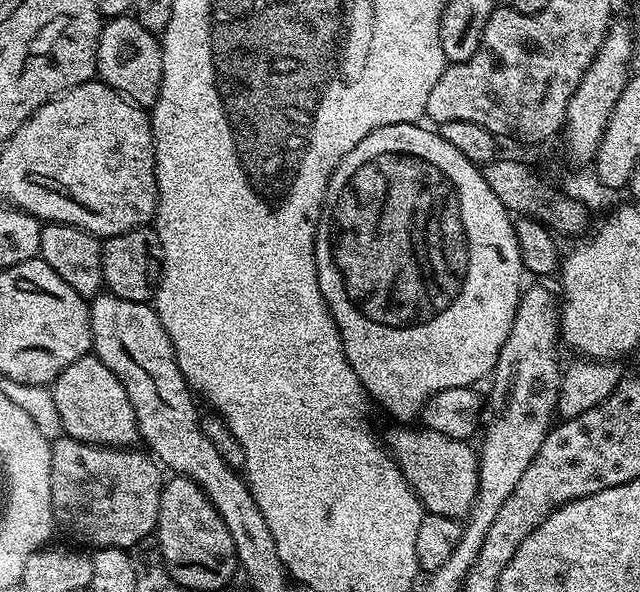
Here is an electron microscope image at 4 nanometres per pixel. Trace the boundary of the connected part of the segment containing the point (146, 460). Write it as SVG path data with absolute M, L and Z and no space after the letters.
M65 436L53 439L50 448L54 520L61 529L63 526L76 541L83 542L83 547L100 550L120 548L129 551L131 546L135 546L140 540L149 538L155 533L160 512L160 492L164 485L164 474L159 463L149 453L143 452L141 449L138 451L138 448L93 446Z

